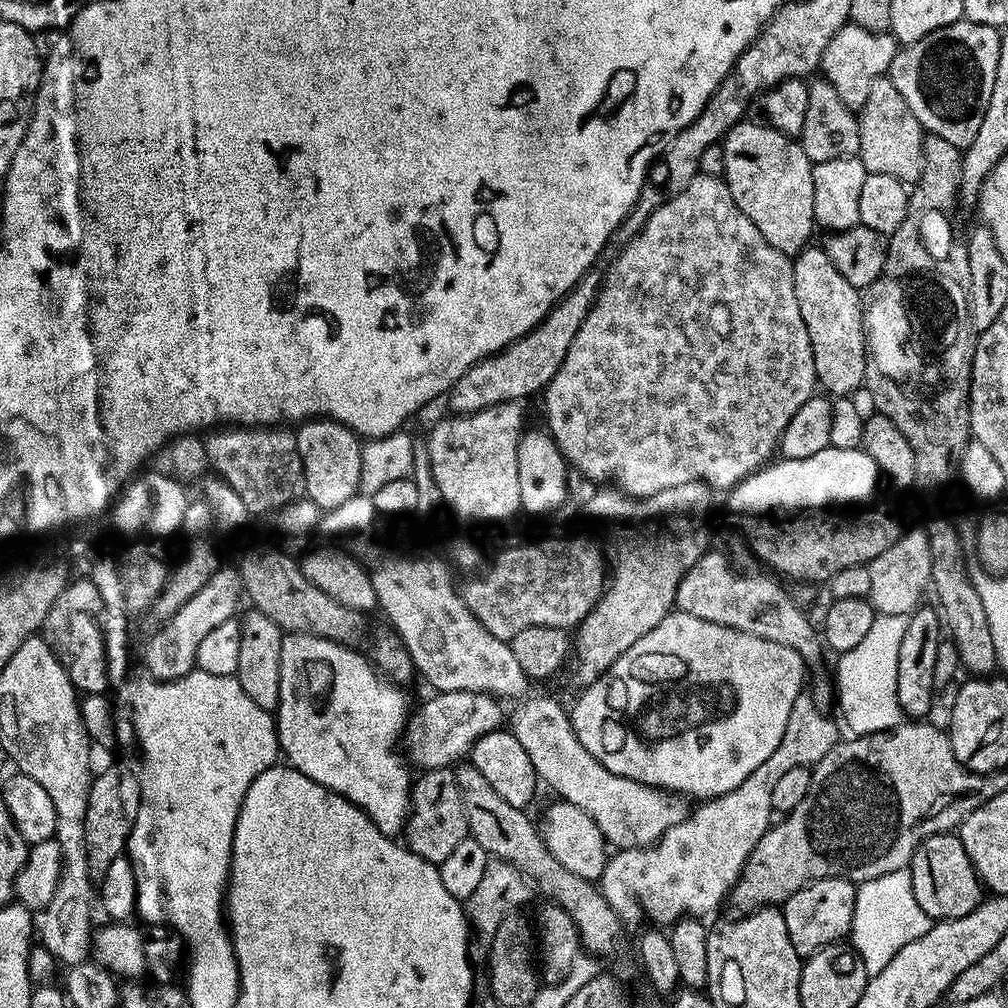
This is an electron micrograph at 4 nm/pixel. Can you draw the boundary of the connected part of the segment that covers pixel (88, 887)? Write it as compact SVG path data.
M80 850L76 852L75 858L65 855L60 881L56 883L50 902L38 916L39 943L61 965L83 964L89 959L94 932L92 904L94 908L94 882L88 877L86 854Z

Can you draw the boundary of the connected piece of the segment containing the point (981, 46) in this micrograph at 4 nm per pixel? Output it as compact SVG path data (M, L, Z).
M961 18L897 51L887 70L887 79L906 106L914 110L927 135L944 139L961 150L974 142L982 126L982 114L990 106L990 93L994 91L1000 37L995 28Z

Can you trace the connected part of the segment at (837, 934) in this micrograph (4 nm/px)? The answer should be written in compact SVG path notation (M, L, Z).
M839 876L816 880L808 887L790 894L790 898L782 906L782 911L786 918L786 934L790 934L790 942L800 957L812 956L827 944L843 941L851 933L856 890L857 885L853 881Z

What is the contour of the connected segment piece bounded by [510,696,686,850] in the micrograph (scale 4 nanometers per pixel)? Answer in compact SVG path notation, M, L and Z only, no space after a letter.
M532 696L529 700L522 701L513 712L510 712L510 731L516 735L518 742L522 742L526 754L530 754L530 762L534 762L537 777L543 783L545 780L560 795L557 797L561 801L573 804L586 814L590 814L590 818L594 818L594 822L602 830L605 841L613 849L645 849L649 845L656 844L672 826L685 820L686 811L684 811L685 801L683 799L661 789L651 788L628 778L622 778L618 774L606 770L606 766L599 764L591 752L586 750L586 746L582 746L582 742L578 742L571 715L558 701L544 696Z

